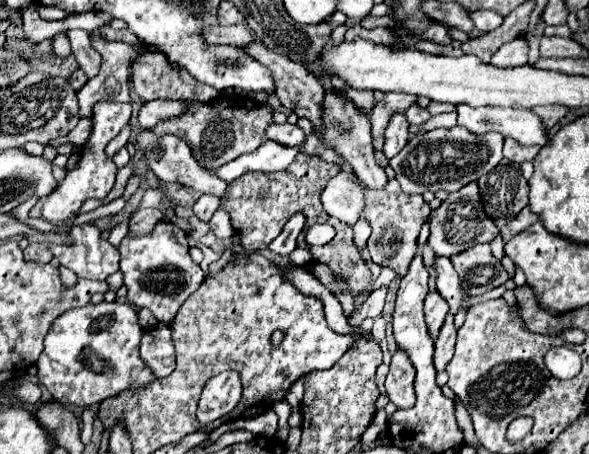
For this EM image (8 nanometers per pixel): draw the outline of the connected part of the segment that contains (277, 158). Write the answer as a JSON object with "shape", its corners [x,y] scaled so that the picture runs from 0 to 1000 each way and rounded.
{"shape":[[[457,308],[447,322],[440,322],[433,335],[413,339],[406,344],[406,352],[396,352],[362,379],[382,401],[392,401],[413,388],[416,379],[474,379],[474,374],[484,374],[497,357],[504,335],[508,326],[477,322]]]}

